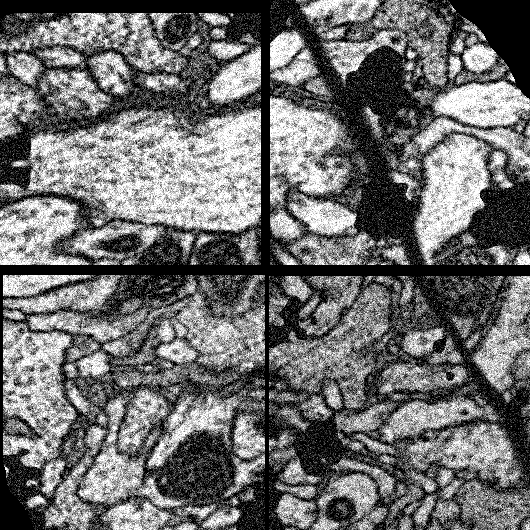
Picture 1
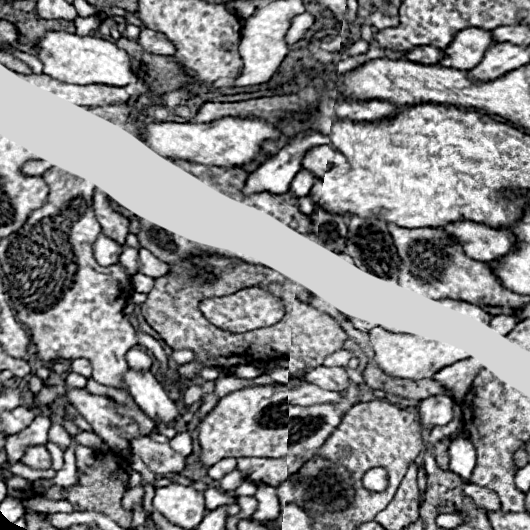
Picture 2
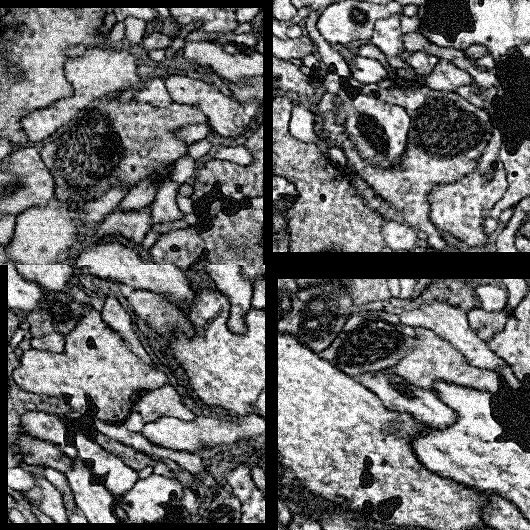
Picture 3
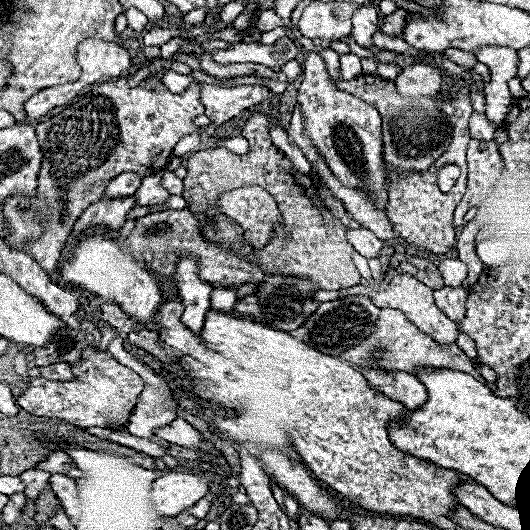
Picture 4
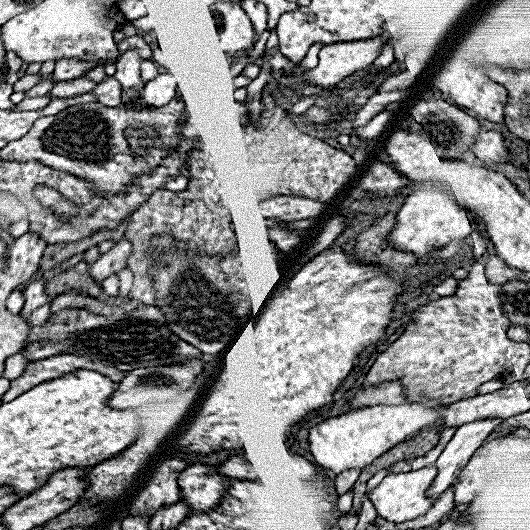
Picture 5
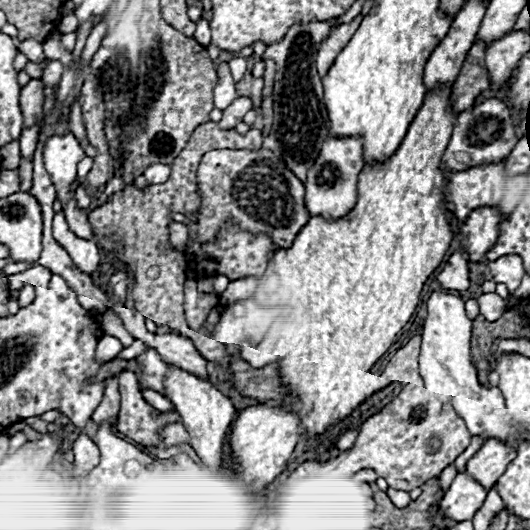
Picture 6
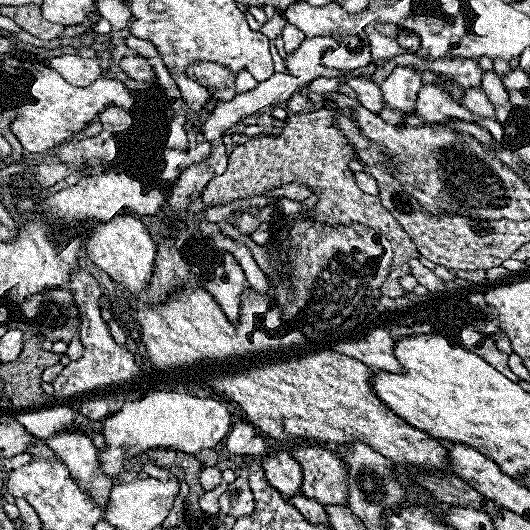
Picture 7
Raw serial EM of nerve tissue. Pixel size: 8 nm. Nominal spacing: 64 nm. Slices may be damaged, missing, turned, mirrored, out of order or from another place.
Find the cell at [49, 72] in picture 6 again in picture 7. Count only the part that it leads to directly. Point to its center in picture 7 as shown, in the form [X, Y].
[479, 102]

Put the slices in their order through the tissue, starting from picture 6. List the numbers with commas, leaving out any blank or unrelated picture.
6, 7, 5, 1, 3, 4, 2

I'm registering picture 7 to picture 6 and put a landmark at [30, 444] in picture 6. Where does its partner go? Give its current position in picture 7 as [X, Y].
[99, 16]

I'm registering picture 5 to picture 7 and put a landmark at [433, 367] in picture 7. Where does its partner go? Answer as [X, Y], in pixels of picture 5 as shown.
[91, 395]

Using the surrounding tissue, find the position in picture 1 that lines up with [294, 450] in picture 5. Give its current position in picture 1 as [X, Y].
[192, 95]

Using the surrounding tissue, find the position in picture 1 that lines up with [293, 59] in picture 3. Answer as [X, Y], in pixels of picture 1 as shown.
[373, 439]

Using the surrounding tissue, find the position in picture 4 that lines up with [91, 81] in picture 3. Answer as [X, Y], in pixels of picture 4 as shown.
[95, 68]

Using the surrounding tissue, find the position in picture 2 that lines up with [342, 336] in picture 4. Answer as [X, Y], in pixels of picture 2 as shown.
[385, 247]

